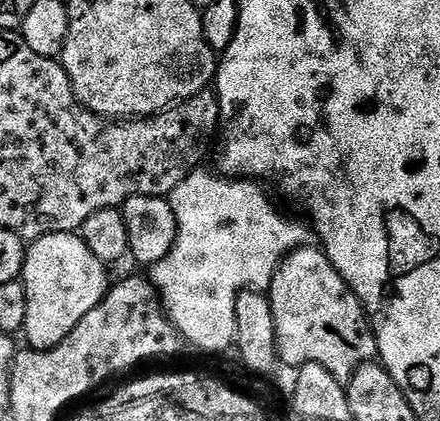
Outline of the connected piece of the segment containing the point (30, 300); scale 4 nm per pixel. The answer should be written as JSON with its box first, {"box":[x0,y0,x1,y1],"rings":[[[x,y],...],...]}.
{"box":[20,230,110,320],"rings":[[[64,230],[48,232],[38,237],[24,253],[20,282],[24,289],[26,318],[55,320],[64,314],[79,311],[90,295],[102,297],[110,287],[101,255],[91,249],[79,234]]]}

